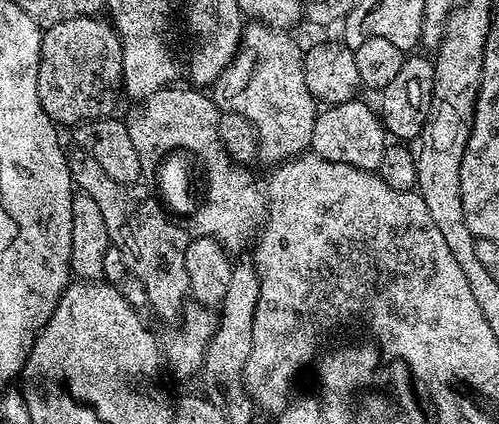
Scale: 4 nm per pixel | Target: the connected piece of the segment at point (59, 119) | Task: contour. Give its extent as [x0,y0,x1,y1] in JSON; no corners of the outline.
[37,16,123,127]

